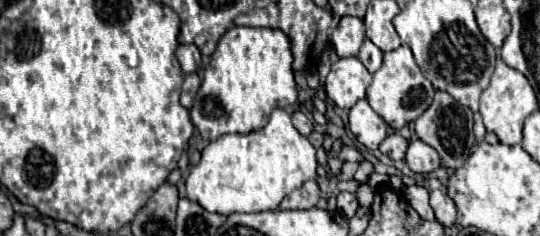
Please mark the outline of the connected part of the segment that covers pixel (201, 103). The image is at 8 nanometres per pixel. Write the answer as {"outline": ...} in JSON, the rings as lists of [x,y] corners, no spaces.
{"outline":[[[231,27],[211,55],[189,113],[201,137],[215,141],[225,133],[251,133],[265,127],[275,107],[295,105],[297,97],[291,39],[287,33],[269,27]]]}

